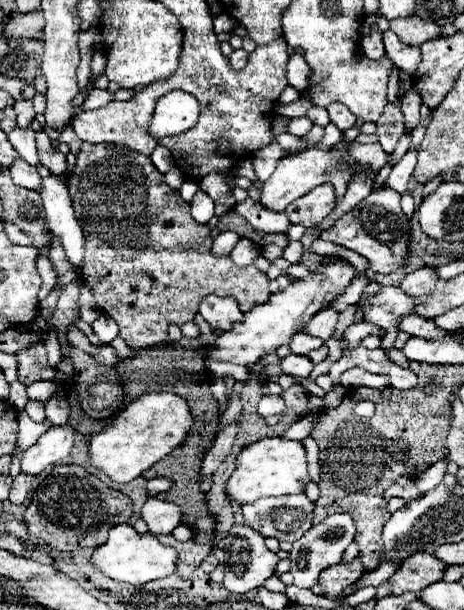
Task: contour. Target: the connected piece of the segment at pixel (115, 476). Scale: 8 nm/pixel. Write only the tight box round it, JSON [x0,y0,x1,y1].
[88,392,192,484]

